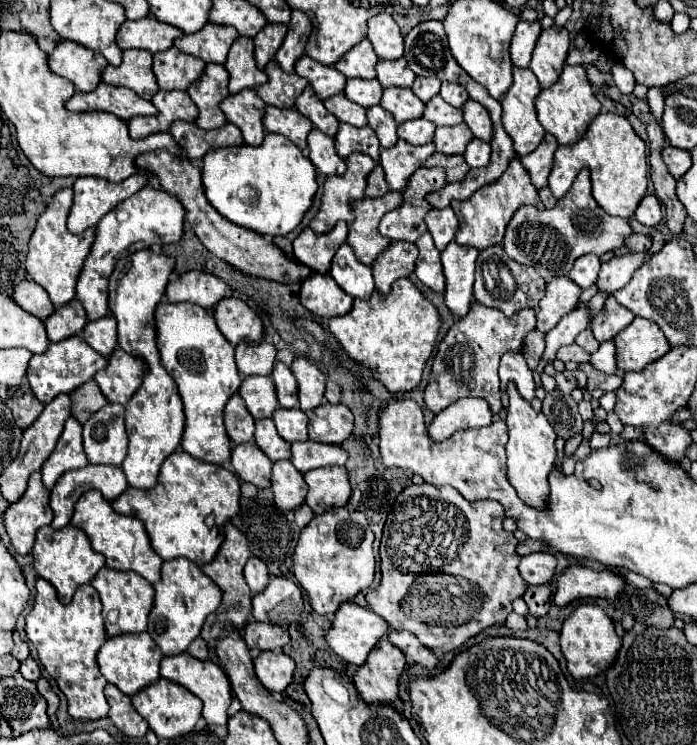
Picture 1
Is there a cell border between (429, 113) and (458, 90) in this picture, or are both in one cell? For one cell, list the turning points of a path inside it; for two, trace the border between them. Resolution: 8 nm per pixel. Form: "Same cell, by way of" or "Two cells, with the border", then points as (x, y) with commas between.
Two cells, with the border (439, 94), (442, 96), (442, 99), (450, 103), (450, 105), (453, 105), (457, 108), (462, 108)

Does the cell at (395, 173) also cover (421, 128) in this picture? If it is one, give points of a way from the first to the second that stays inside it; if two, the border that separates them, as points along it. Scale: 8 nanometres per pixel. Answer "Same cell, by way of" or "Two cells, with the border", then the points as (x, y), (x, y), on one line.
Two cells, with the border (399, 139), (403, 139), (404, 141), (407, 141), (408, 143), (411, 143), (415, 146), (427, 145), (428, 143), (433, 142)

